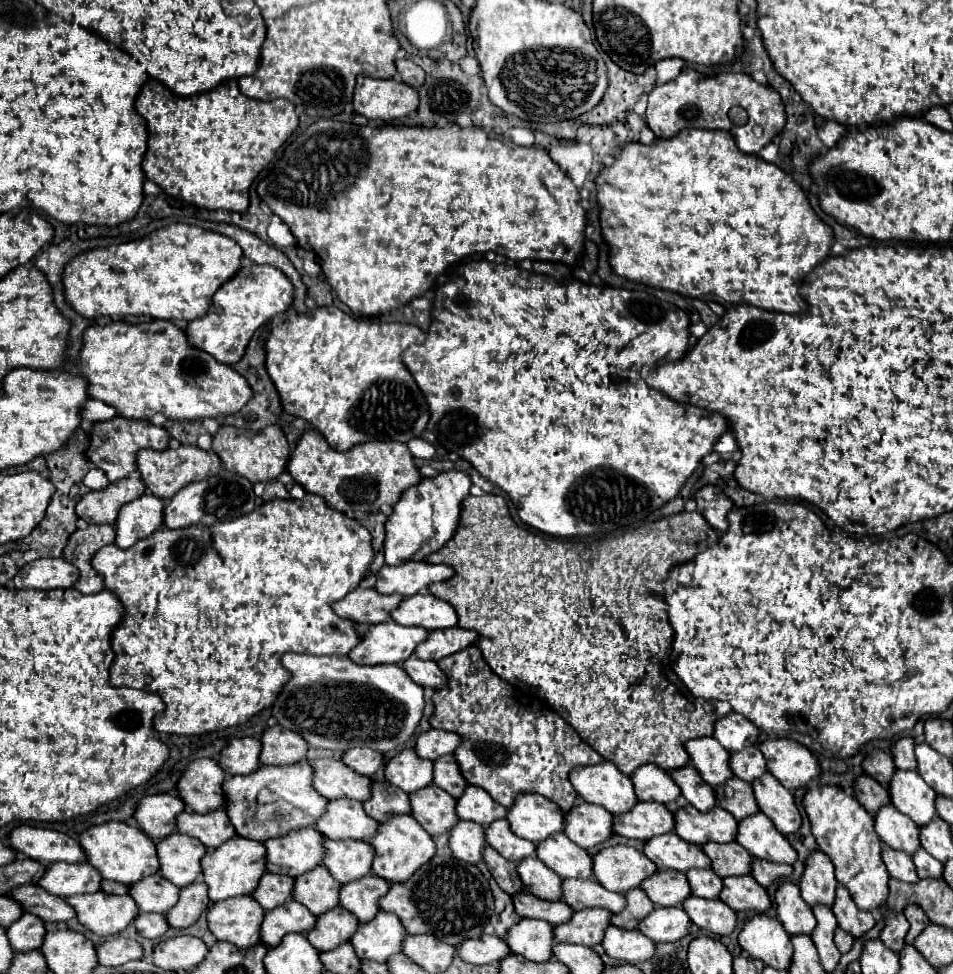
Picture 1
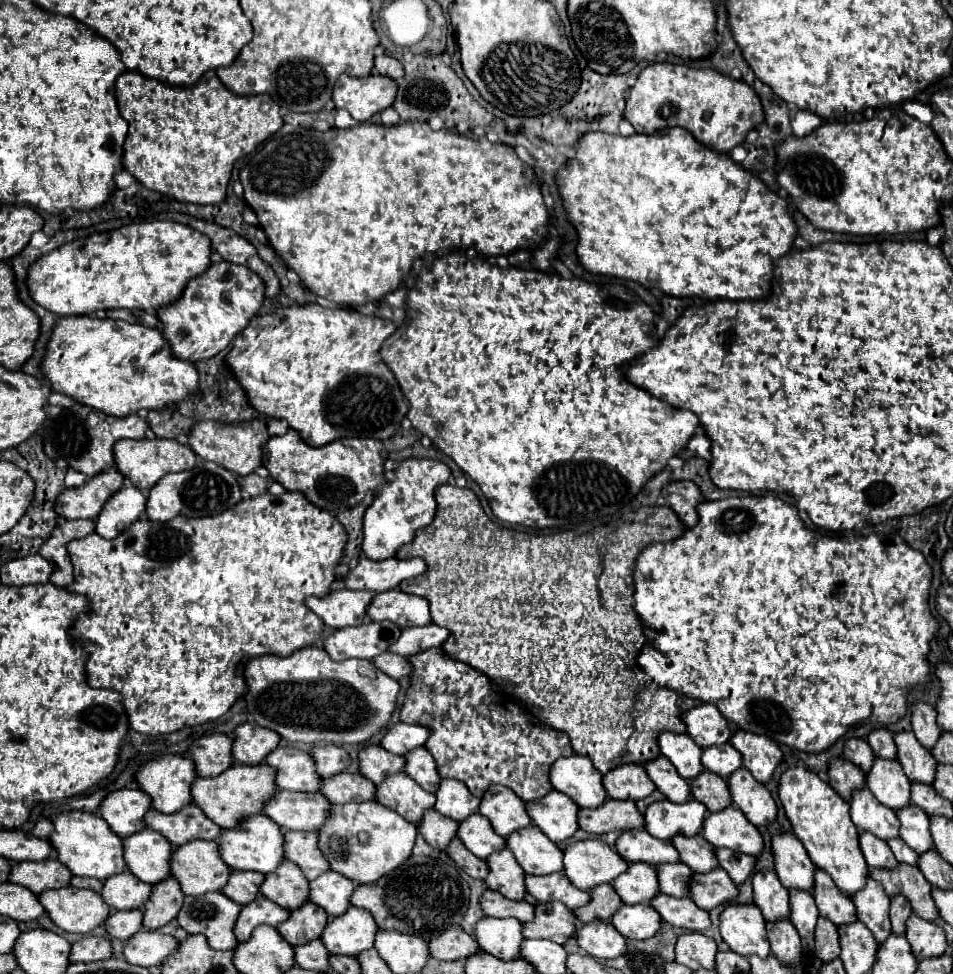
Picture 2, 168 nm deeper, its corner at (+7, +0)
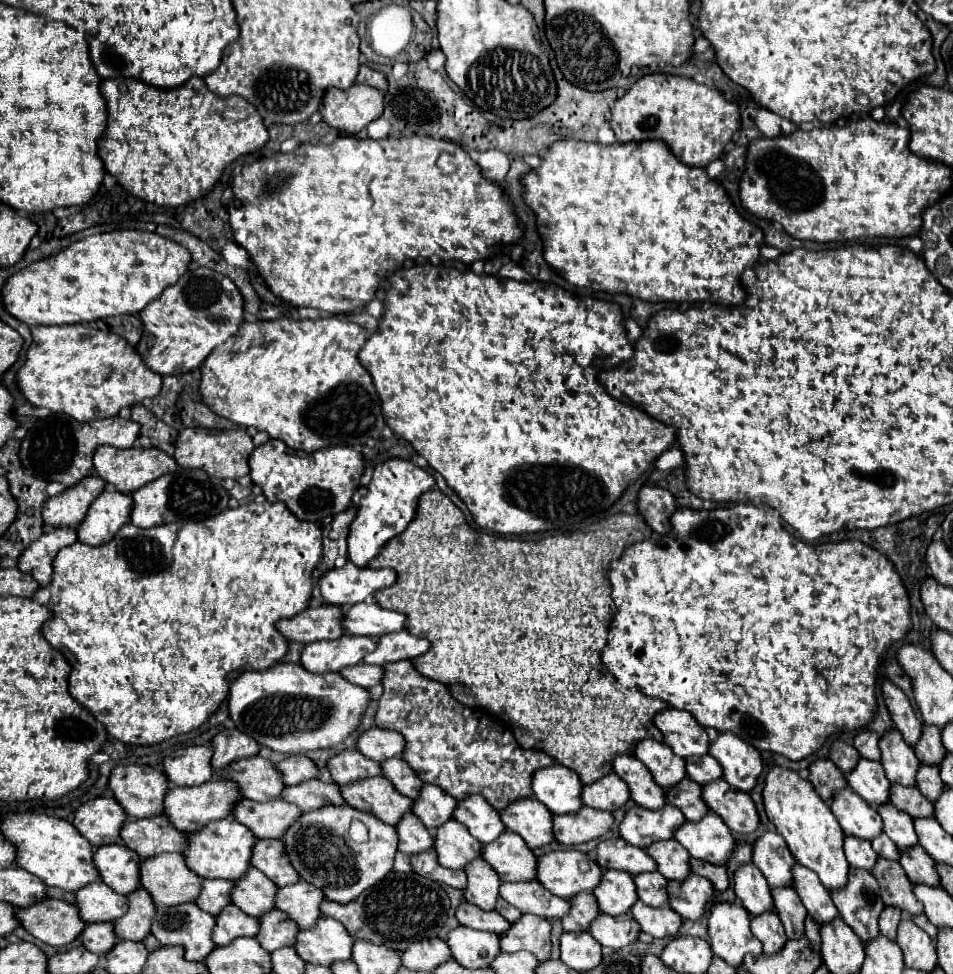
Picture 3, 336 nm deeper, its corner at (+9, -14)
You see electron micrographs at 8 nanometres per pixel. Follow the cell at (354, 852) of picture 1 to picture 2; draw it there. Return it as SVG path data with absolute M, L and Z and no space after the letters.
M283 832L285 836L285 858L295 862L307 880L315 880L323 872L329 872L329 864L317 848L315 832Z

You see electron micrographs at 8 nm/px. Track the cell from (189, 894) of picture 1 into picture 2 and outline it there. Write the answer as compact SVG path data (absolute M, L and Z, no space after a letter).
M165 878L153 886L149 900L143 904L143 928L157 930L177 916L183 904L183 892L175 878Z

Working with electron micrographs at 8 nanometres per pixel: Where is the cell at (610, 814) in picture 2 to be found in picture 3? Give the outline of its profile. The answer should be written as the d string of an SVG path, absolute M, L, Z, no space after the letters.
M583 806L577 814L555 816L555 838L565 846L601 838L613 826L613 814Z

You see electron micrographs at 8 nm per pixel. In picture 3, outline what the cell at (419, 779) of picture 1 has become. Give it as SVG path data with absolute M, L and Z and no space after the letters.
M345 750L339 756L331 758L327 764L329 764L333 780L339 786L347 786L357 780L365 780L365 778L383 774L381 764L365 758L359 750Z

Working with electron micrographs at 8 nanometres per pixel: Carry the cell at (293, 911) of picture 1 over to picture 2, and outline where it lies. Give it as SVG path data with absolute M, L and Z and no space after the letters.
M257 896L253 902L249 902L241 908L237 922L233 926L233 932L239 942L245 942L245 940L249 940L249 936L257 924L277 926L287 918L289 918L289 910L273 904L271 900L267 900L263 896Z

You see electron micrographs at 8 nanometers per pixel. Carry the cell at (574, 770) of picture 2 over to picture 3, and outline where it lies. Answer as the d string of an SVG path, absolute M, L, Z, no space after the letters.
M563 764L537 770L533 776L533 794L553 814L575 814L583 808L583 782L579 774Z

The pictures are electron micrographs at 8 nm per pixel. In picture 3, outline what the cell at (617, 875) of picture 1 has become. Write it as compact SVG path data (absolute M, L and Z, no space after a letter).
M579 850L549 852L537 862L537 880L565 900L581 892L593 892L601 876L601 866Z

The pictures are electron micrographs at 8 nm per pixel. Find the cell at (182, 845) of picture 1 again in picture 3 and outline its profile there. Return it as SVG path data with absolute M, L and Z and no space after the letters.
M125 844L97 848L95 866L99 866L103 882L119 894L127 896L141 888L141 858Z

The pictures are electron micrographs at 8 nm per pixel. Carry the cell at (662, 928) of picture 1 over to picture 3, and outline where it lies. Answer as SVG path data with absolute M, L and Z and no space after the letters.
M599 914L599 918L593 922L589 932L601 946L621 950L639 940L641 926L639 922L635 922L631 914L623 914L615 918L609 914Z

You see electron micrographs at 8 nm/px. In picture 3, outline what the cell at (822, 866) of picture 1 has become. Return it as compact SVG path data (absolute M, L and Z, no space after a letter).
M769 830L767 834L755 840L753 864L763 872L771 888L793 886L791 870L797 860L791 856L787 844L775 830Z

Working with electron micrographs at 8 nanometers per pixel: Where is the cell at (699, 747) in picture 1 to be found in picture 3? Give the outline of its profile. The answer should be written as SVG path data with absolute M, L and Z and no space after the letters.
M643 740L639 748L635 748L635 758L651 770L655 782L663 788L677 786L687 776L685 760L673 754L671 748L663 742Z

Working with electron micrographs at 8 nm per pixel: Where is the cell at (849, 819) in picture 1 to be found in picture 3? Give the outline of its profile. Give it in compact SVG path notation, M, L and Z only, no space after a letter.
M775 766L765 778L763 802L769 820L773 822L775 830L785 838L795 860L805 868L813 870L827 890L845 888L849 876L849 862L843 852L845 834L839 822L835 820L835 814L831 812L829 804L819 798L811 782L803 780L793 770L783 770Z

